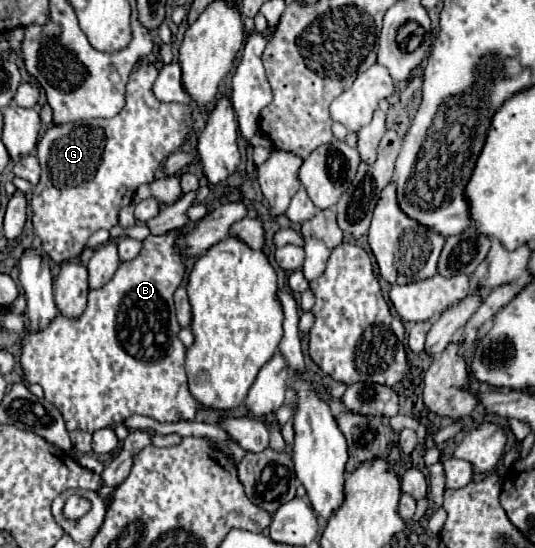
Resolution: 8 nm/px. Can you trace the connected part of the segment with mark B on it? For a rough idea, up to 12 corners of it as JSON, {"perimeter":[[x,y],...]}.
{"perimeter":[[179,232],[23,332],[69,430],[195,420]]}

